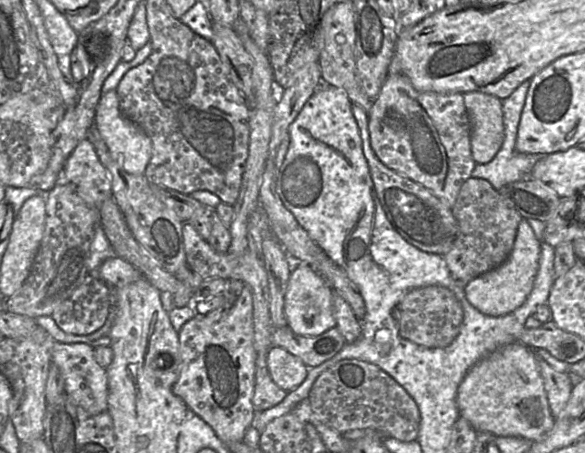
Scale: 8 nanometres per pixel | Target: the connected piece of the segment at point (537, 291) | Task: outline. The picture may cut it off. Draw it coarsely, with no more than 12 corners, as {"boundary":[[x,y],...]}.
{"boundary":[[541,242],[539,270],[526,301],[513,312],[519,324],[548,302],[555,248]]}

